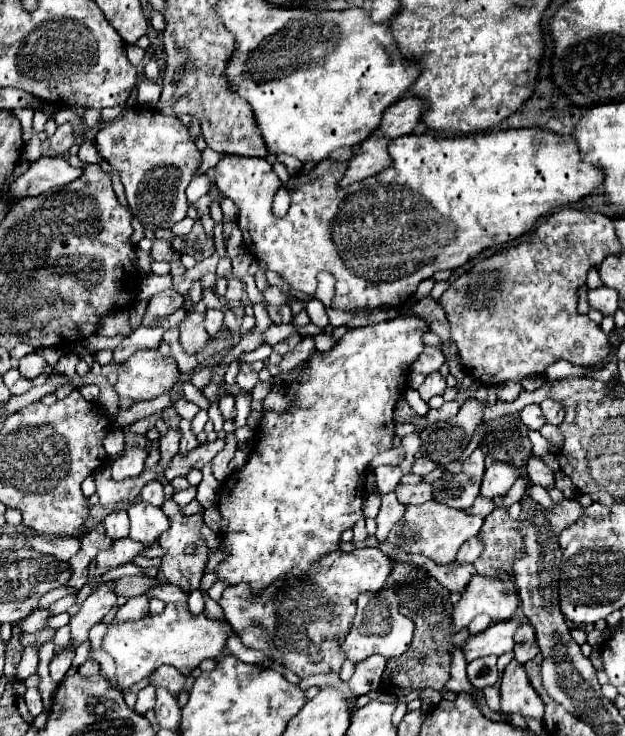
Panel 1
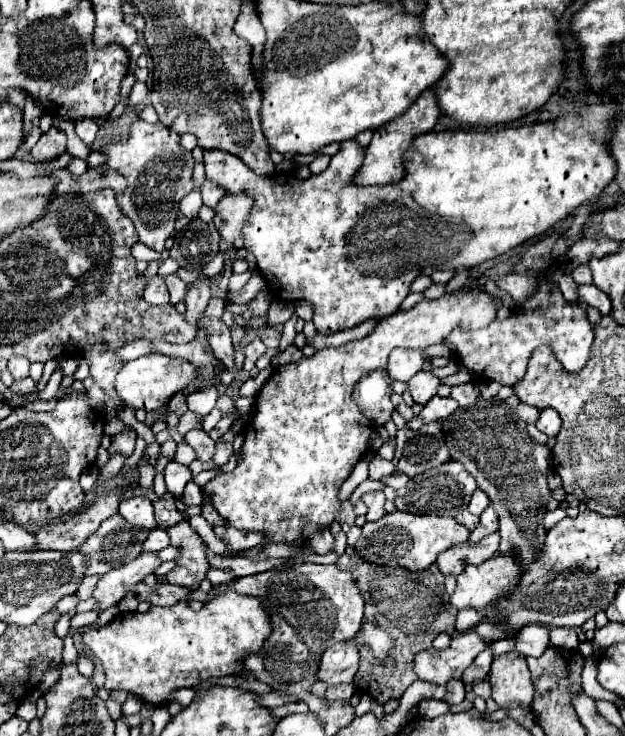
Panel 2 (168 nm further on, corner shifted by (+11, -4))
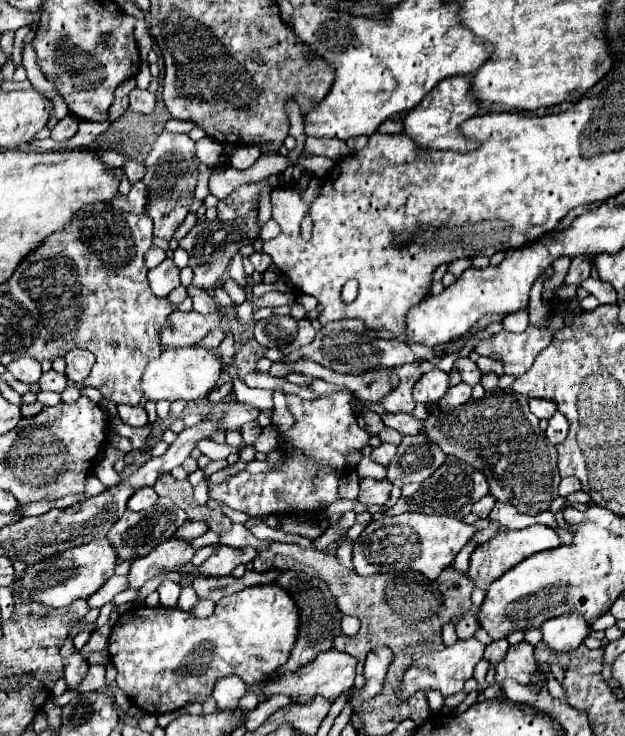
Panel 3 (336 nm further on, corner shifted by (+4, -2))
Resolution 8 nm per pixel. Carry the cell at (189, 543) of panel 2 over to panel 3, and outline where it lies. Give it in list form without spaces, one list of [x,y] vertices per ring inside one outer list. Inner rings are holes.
[[[211,545],[215,547],[215,553],[203,563],[199,565],[199,575],[203,577],[223,577],[223,575],[231,575],[231,571],[241,565],[241,563],[249,563],[255,557],[255,549],[233,549],[227,545]]]

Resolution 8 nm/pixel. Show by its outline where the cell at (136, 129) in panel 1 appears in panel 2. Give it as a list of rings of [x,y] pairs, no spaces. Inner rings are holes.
[[[138,119],[132,125],[130,139],[124,143],[112,143],[100,149],[108,155],[108,167],[116,169],[126,181],[128,187],[118,195],[120,209],[128,215],[140,235],[140,241],[154,251],[162,253],[164,243],[174,231],[174,219],[178,203],[184,195],[194,189],[192,183],[192,153],[180,145],[180,135],[164,127],[162,123],[150,125]]]

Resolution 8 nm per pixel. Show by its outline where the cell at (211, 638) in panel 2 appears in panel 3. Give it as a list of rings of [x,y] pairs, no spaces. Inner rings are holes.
[[[275,585],[247,587],[239,593],[223,597],[213,615],[199,619],[179,609],[165,607],[131,607],[113,625],[109,635],[111,663],[117,667],[117,685],[127,697],[145,713],[171,713],[191,701],[203,701],[211,695],[213,685],[227,677],[237,675],[249,687],[261,683],[269,673],[289,659],[289,651],[297,639],[299,615],[291,595]]]

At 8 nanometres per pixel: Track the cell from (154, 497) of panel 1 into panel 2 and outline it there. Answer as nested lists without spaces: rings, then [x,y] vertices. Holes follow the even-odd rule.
[[[146,455],[138,461],[138,471],[140,471],[140,479],[138,479],[140,487],[144,487],[144,489],[150,487],[154,483],[154,467],[150,465],[150,461],[148,461]]]

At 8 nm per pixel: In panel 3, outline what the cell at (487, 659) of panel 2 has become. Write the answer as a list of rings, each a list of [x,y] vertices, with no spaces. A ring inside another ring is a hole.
[[[499,639],[499,641],[489,643],[489,645],[485,647],[485,659],[487,659],[487,661],[491,661],[493,665],[495,665],[495,663],[499,663],[499,659],[503,659],[503,657],[505,657],[507,647],[509,647],[507,639]]]

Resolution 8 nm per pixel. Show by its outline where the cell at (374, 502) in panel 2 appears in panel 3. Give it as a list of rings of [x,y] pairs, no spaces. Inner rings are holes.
[[[371,477],[361,479],[361,491],[359,491],[359,501],[365,505],[385,505],[389,495],[391,495],[391,483],[387,479],[377,481]]]

